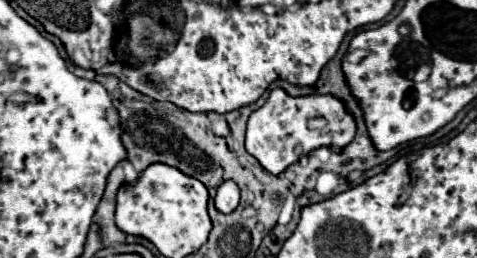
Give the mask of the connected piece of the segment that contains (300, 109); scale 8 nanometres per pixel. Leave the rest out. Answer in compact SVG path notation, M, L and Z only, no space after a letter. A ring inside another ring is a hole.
M282 88L270 92L264 106L254 110L246 124L246 138L244 146L246 152L252 154L264 170L270 174L284 172L290 164L298 162L300 156L310 154L316 148L328 146L334 150L342 150L346 144L352 142L356 134L356 124L352 116L344 110L344 104L334 96L300 96L292 98ZM322 120L322 124L314 122Z

